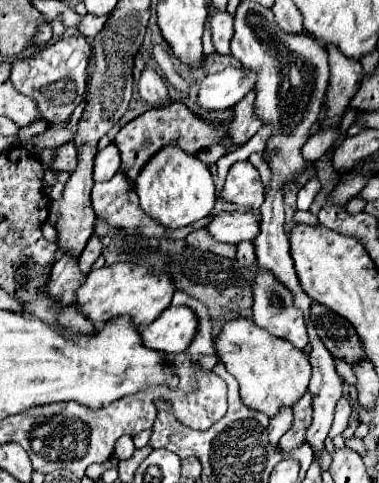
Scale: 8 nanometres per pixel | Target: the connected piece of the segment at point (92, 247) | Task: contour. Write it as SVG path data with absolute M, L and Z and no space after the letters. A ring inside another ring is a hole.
M92 236L92 238L88 240L84 252L82 252L80 258L78 258L78 266L80 266L82 274L88 274L88 272L92 270L92 264L98 260L100 252L102 252L102 244L100 244L100 240L98 240L96 236Z

